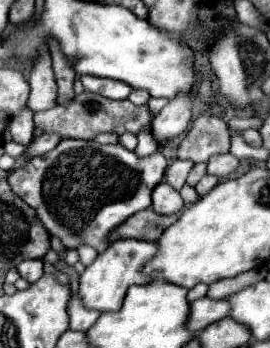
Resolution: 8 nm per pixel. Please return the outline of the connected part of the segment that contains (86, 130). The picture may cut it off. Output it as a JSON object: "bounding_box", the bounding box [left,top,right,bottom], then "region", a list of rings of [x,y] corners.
{"bounding_box":[34,92,152,140],"region":[[[82,92],[74,96],[68,104],[56,102],[50,110],[34,114],[34,124],[44,134],[58,134],[62,138],[80,138],[80,140],[92,140],[96,134],[102,132],[114,132],[118,136],[124,132],[138,134],[142,128],[150,126],[150,120],[152,116],[148,112],[148,106],[136,106],[130,100],[110,100],[92,92]]]}

